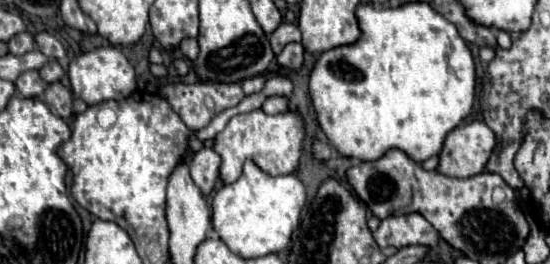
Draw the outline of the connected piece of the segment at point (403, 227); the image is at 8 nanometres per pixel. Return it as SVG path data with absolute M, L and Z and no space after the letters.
M419 213L391 215L381 221L379 229L373 233L375 243L383 247L407 247L407 245L427 245L435 247L439 233L435 227Z

